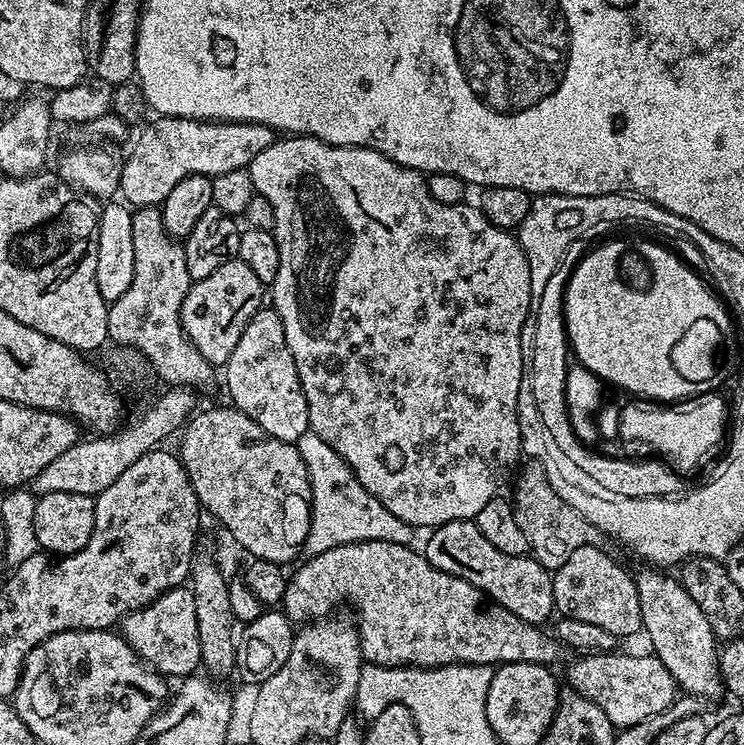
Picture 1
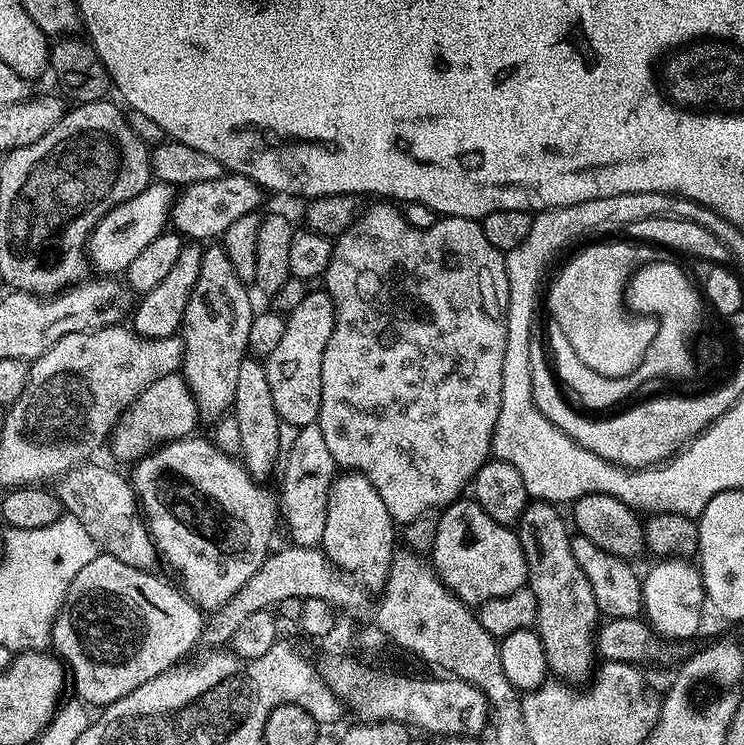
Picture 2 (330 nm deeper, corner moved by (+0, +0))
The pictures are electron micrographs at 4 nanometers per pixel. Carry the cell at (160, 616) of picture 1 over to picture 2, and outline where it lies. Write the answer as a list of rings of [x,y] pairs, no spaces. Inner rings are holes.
[[[98,554],[94,562],[78,570],[78,578],[70,582],[66,598],[52,623],[52,643],[55,655],[66,665],[70,684],[76,687],[75,695],[85,705],[107,706],[126,698],[130,690],[138,690],[142,682],[160,676],[181,663],[180,655],[199,641],[205,617],[175,583],[167,584],[152,570],[126,566],[118,558]]]

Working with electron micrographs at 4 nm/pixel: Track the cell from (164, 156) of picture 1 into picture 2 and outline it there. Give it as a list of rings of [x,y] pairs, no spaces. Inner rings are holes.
[[[153,182],[149,184],[142,194],[114,206],[94,226],[94,230],[88,234],[86,256],[91,267],[96,268],[100,274],[124,274],[127,273],[130,262],[138,258],[138,253],[149,242],[154,242],[160,233],[169,227],[172,214],[172,202],[174,188],[165,182]]]

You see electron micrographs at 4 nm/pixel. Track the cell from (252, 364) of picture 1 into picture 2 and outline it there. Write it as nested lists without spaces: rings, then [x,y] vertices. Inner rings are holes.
[[[308,290],[302,302],[286,316],[286,331],[278,346],[266,358],[265,370],[270,378],[275,409],[285,425],[293,424],[299,430],[307,424],[315,424],[320,418],[322,406],[322,354],[326,354],[326,342],[334,334],[336,307],[326,290]]]

